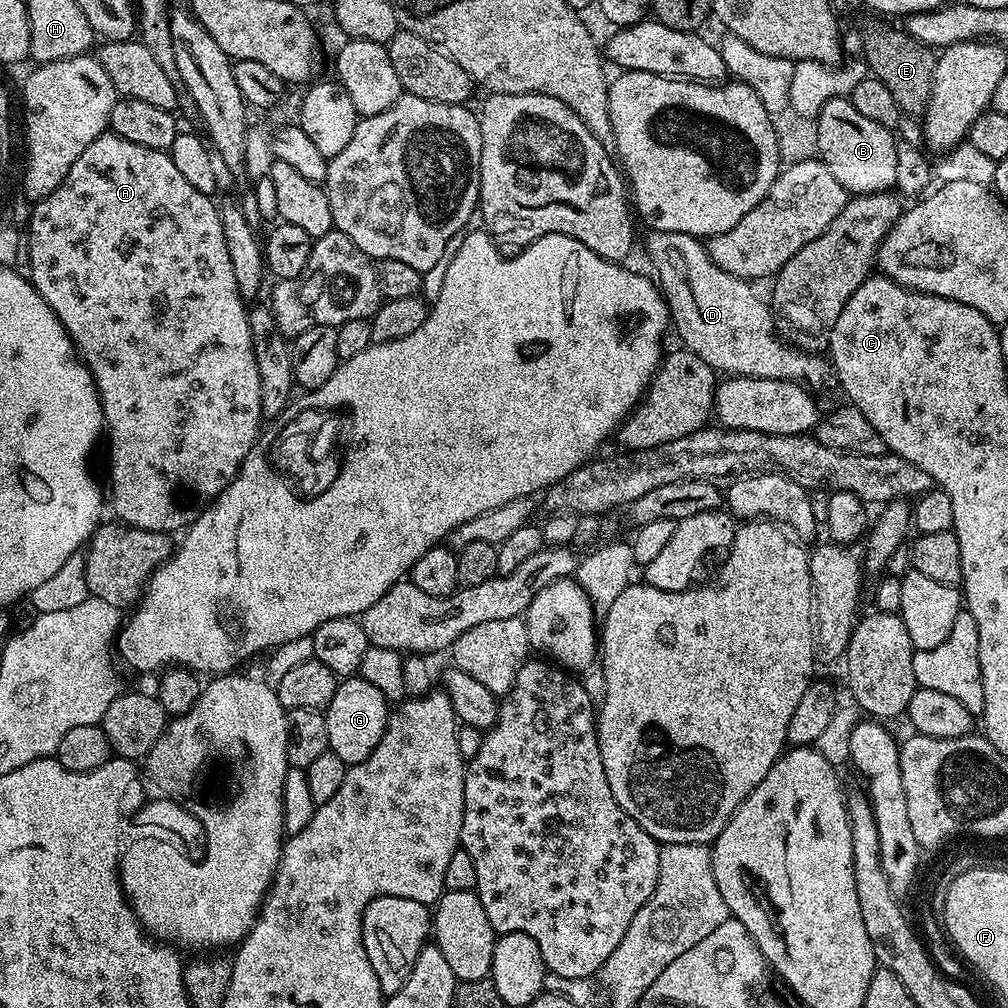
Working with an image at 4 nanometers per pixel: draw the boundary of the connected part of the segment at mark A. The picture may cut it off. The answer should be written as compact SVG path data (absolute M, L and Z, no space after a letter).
M112 130L105 131L103 136L86 146L74 166L70 166L70 170L56 184L57 188L53 187L48 196L31 209L33 212L28 220L29 236L26 236L27 271L38 294L54 310L68 332L68 337L75 344L77 353L96 379L100 405L104 408L108 456L112 459L112 465L108 468L108 480L112 483L112 489L107 489L106 492L110 512L116 515L113 517L119 523L127 527L173 534L172 532L179 533L187 529L202 506L221 496L226 486L240 473L240 463L246 458L246 454L252 452L262 432L262 382L258 374L256 346L248 321L248 308L234 282L234 268L230 266L230 253L226 251L220 208L215 204L217 201L194 190L194 186L190 186L190 182L182 178L182 173L178 171L178 166L174 166L167 151L132 140L115 136Z

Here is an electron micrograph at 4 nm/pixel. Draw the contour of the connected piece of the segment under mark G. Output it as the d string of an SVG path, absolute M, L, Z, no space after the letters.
M357 674L337 683L334 698L330 698L323 714L328 731L328 751L338 754L344 764L351 766L365 760L374 746L378 746L388 725L390 701L384 697L382 690L370 686L370 682Z

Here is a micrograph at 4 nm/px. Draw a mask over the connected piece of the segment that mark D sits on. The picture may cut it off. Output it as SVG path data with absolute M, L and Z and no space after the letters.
M649 231L648 235L648 260L656 267L655 279L658 281L658 287L664 297L664 301L668 303L668 311L670 313L671 323L674 325L674 332L680 335L680 340L687 351L698 354L698 358L702 358L702 362L706 362L717 373L727 374L729 377L750 376L757 380L795 380L804 385L809 390L817 390L816 388L833 387L834 369L823 355L815 352L802 352L799 348L792 347L787 340L781 338L776 330L776 318L772 315L772 309L769 301L764 300L755 292L753 285L746 280L739 280L734 274L726 274L726 270L722 270L722 266L718 266L710 258L707 247L697 237L690 234L682 234L681 232L654 232Z

